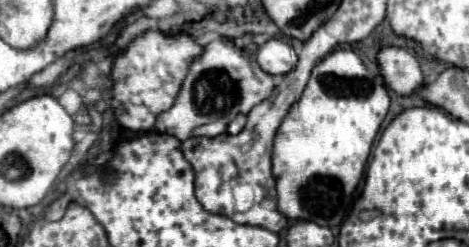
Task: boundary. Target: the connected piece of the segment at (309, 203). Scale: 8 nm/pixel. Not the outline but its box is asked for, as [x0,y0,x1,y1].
[272,49,390,227]

